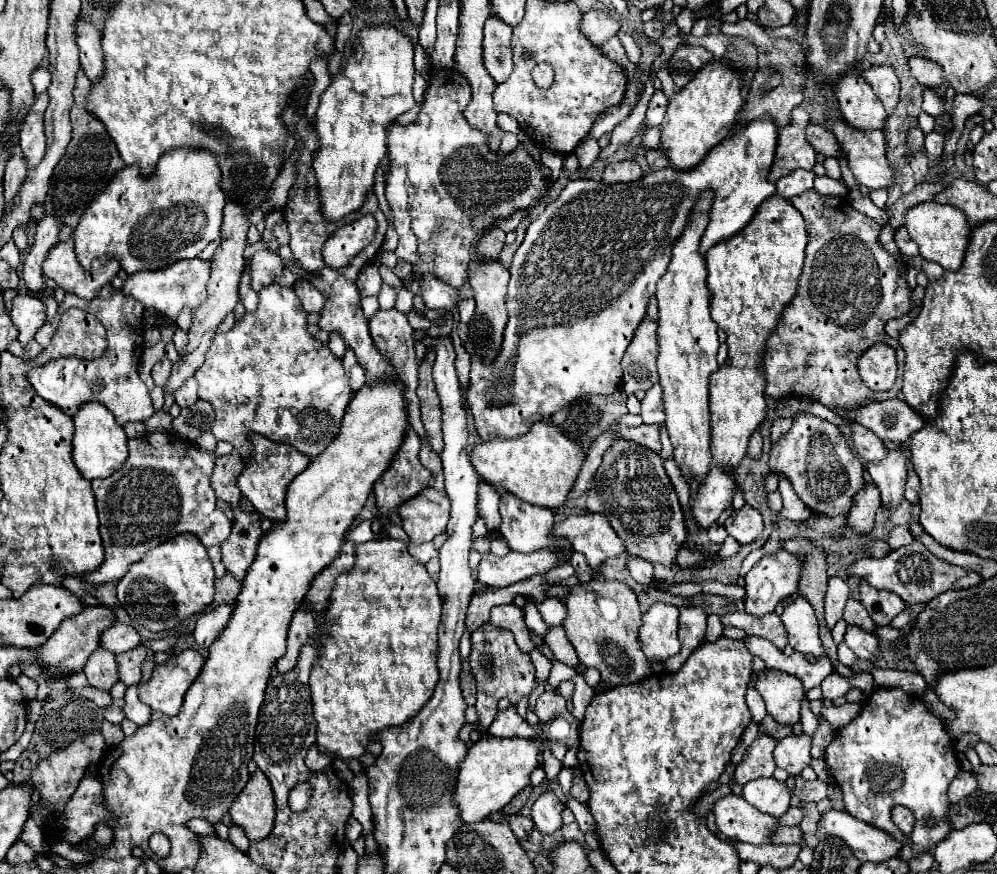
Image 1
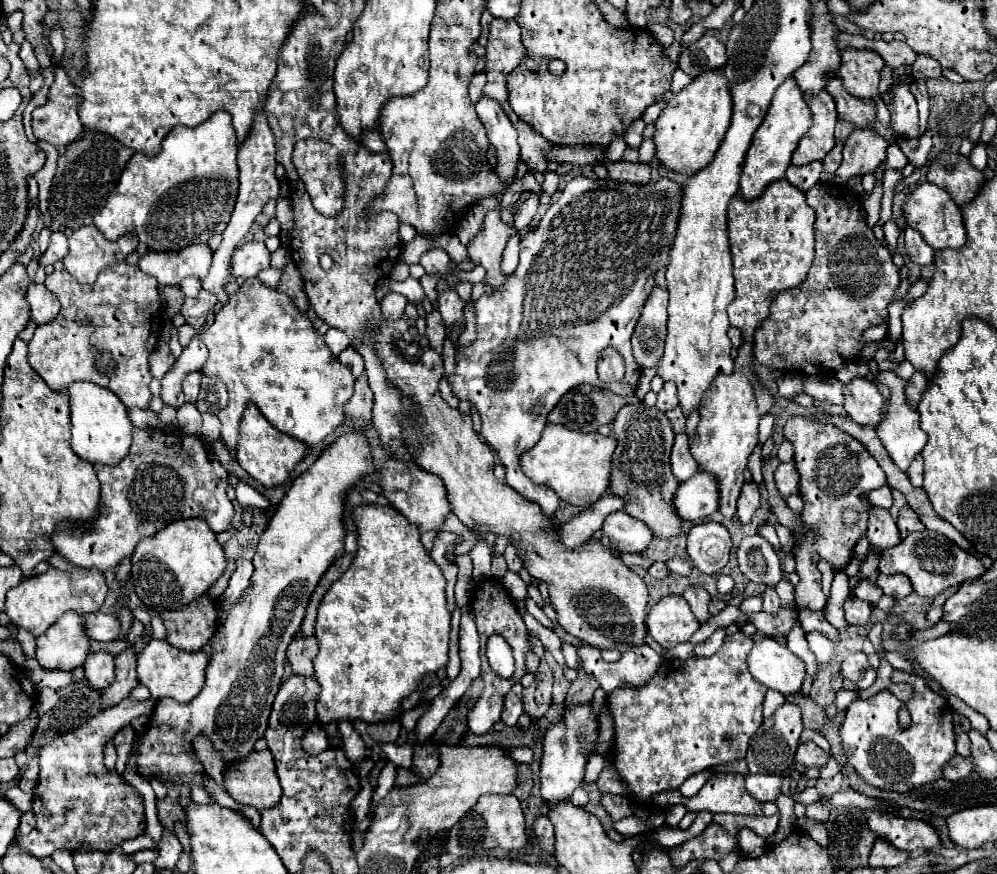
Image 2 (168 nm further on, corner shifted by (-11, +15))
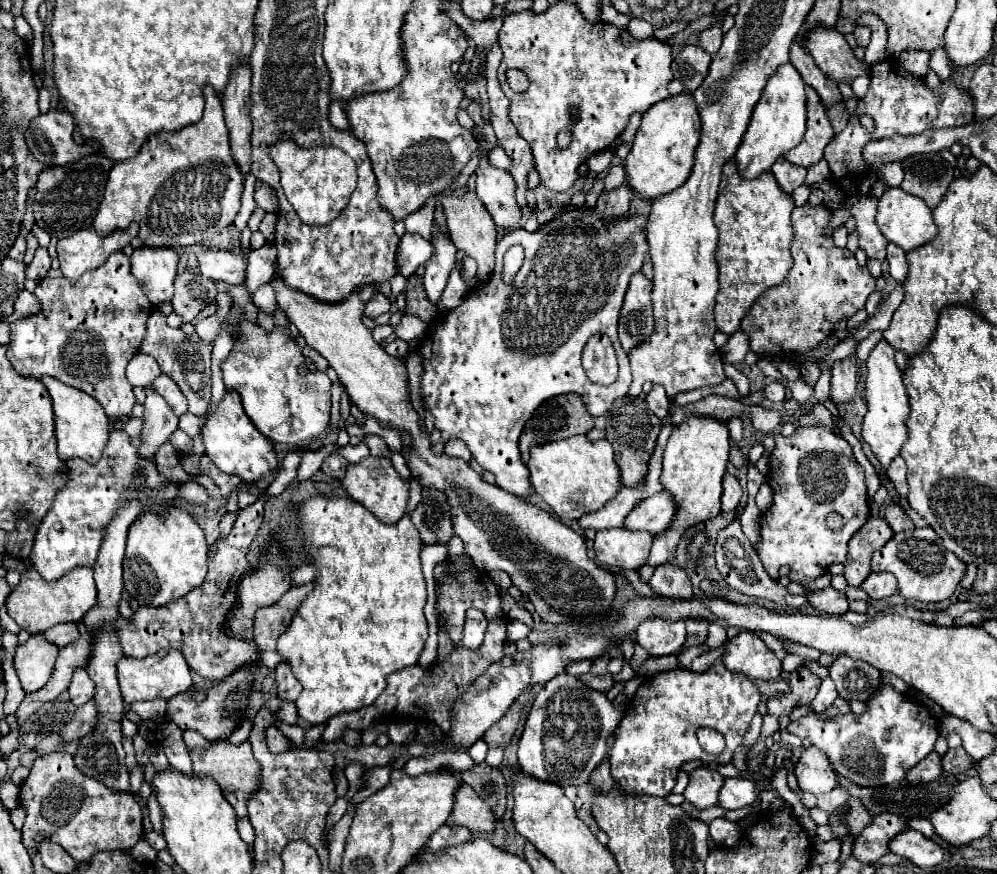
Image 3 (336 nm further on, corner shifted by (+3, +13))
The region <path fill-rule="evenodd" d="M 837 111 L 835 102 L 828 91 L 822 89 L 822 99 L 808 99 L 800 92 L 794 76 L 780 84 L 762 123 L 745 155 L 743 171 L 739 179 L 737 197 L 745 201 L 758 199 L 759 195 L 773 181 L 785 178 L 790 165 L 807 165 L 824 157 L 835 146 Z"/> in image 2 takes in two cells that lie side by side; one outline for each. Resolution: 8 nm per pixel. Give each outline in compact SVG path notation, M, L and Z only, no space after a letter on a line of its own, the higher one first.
M792 75L776 89L761 125L754 132L750 148L745 155L737 197L745 201L753 201L753 199L758 199L759 195L762 195L762 192L773 181L785 178L794 150L796 150L799 140L808 132L810 124L811 113L807 107L805 96L800 92Z
M822 89L822 99L808 99L807 107L811 113L811 124L791 157L794 166L807 165L814 160L822 161L835 146L837 111L830 93Z

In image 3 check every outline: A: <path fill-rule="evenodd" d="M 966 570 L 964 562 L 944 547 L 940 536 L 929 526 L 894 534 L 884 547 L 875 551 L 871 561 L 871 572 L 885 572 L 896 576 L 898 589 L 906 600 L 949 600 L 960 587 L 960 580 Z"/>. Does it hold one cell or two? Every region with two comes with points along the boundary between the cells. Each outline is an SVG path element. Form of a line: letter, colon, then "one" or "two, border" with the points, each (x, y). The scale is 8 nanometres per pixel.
A: one

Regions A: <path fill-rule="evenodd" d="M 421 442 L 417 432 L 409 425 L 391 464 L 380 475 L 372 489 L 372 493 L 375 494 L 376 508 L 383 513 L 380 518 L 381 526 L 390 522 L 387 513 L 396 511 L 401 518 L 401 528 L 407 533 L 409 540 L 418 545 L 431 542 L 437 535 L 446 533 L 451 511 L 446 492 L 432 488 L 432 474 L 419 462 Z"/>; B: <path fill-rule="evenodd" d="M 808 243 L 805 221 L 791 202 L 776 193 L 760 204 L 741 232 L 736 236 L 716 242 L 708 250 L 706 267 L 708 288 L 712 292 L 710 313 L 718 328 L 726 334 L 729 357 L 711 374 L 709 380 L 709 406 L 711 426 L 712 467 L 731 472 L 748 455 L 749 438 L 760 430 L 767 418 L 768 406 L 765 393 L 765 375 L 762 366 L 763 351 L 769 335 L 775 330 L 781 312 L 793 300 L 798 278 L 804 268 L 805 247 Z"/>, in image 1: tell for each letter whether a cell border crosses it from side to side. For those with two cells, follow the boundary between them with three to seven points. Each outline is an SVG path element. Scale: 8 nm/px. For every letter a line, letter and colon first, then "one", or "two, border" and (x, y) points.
A: two, border (430, 485), (427, 485), (407, 499), (396, 510)
B: one

